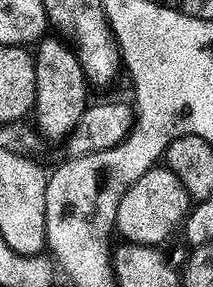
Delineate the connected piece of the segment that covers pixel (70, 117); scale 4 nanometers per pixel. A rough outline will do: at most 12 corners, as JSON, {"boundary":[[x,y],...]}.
{"boundary":[[63,39],[35,45],[39,135],[63,141],[90,85]]}

